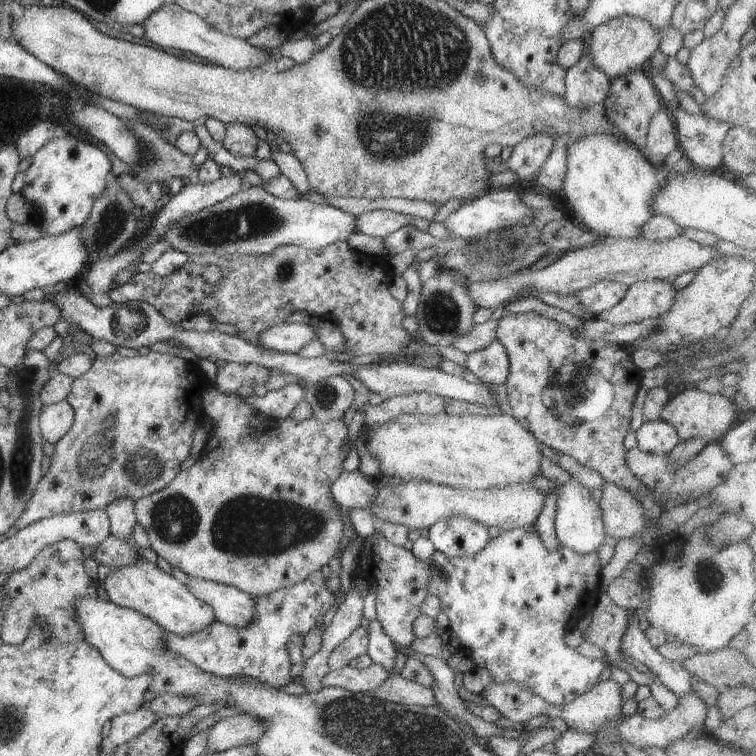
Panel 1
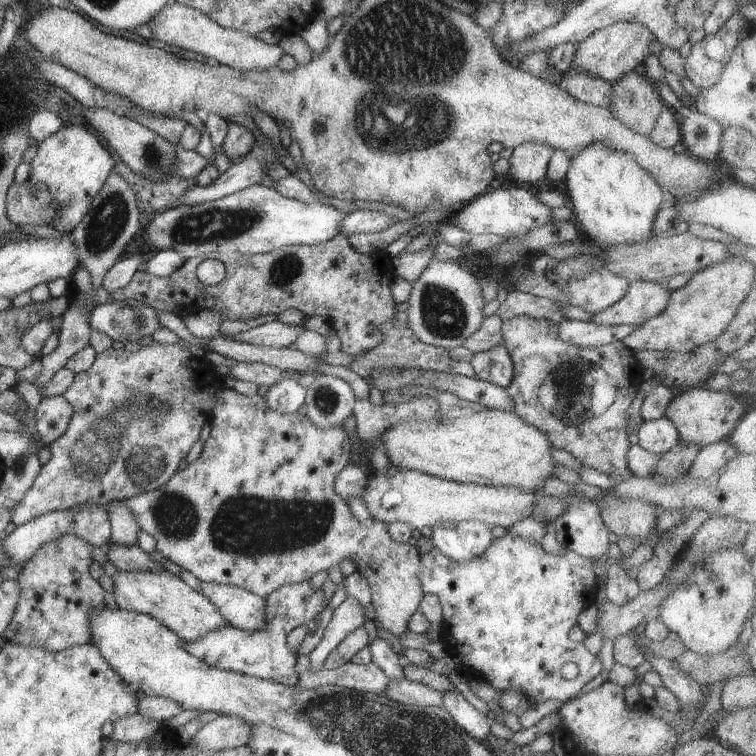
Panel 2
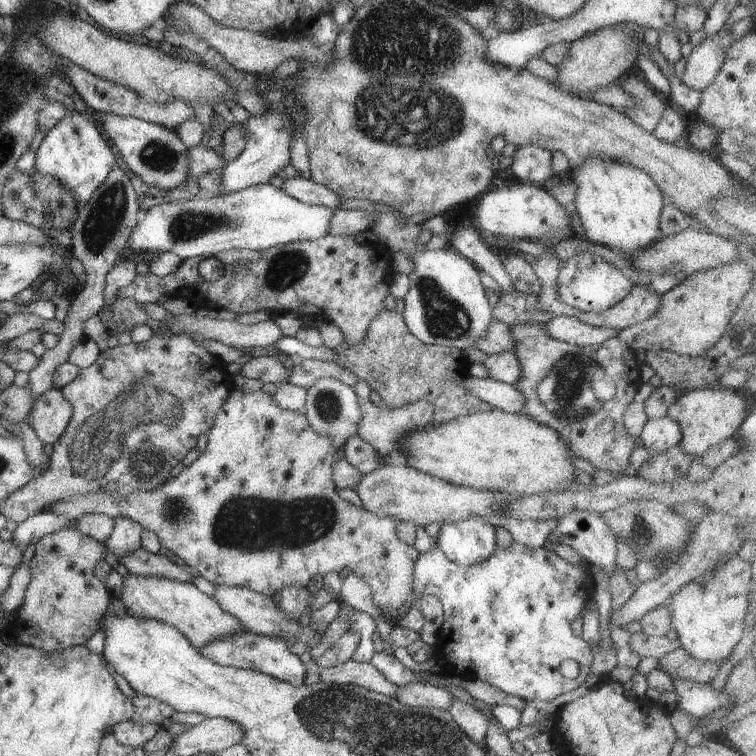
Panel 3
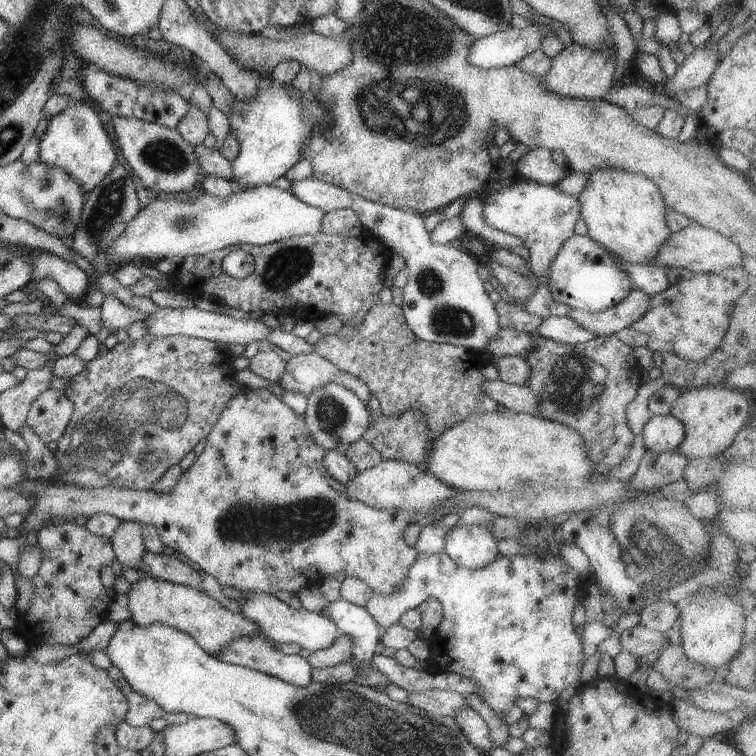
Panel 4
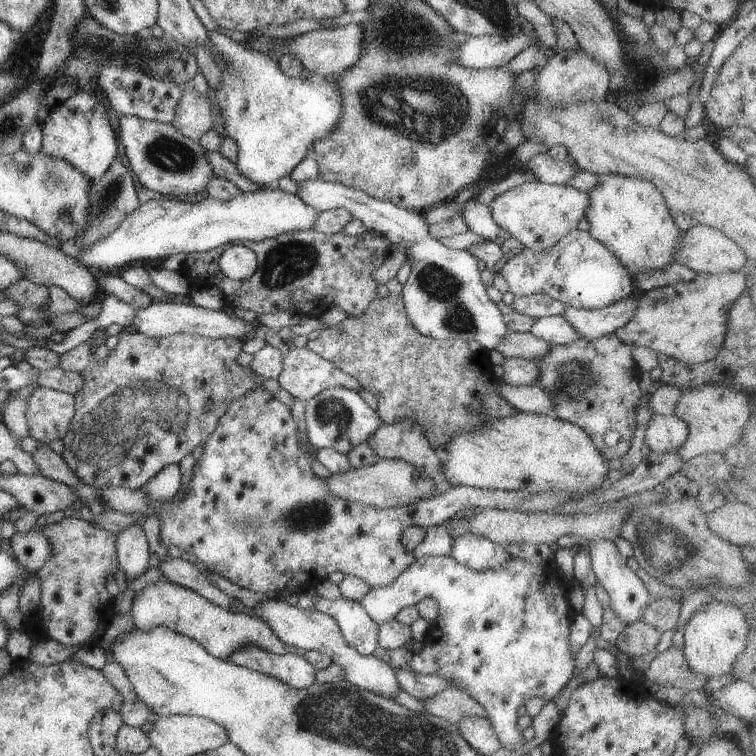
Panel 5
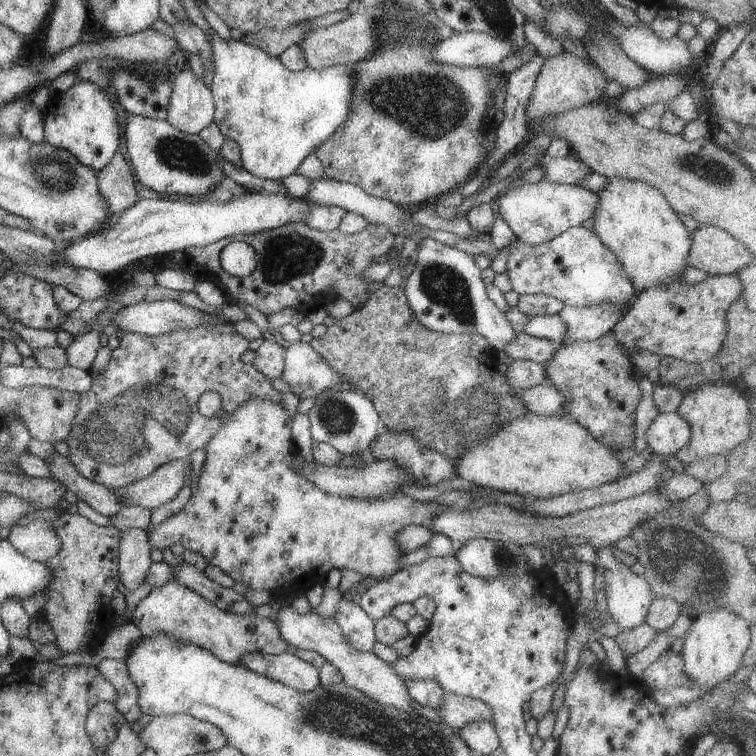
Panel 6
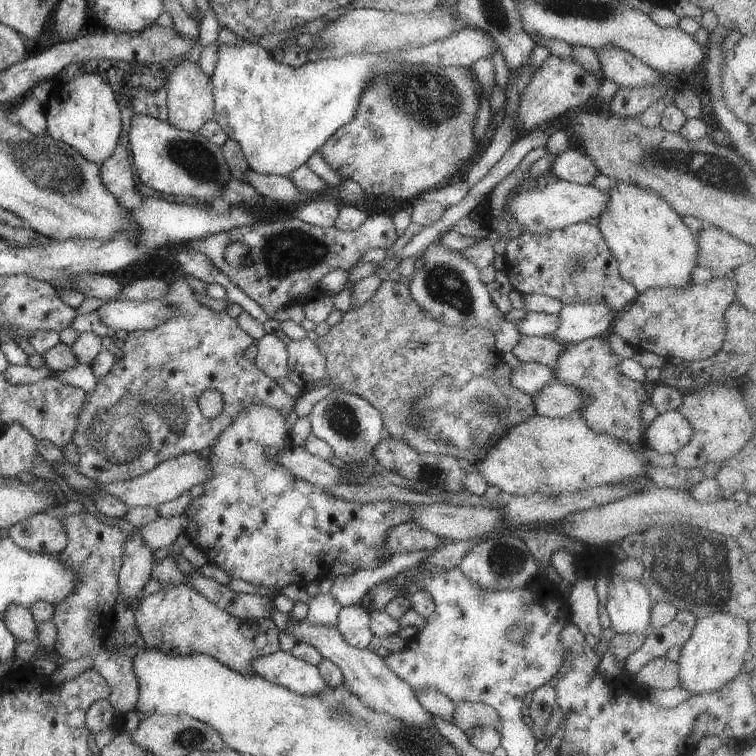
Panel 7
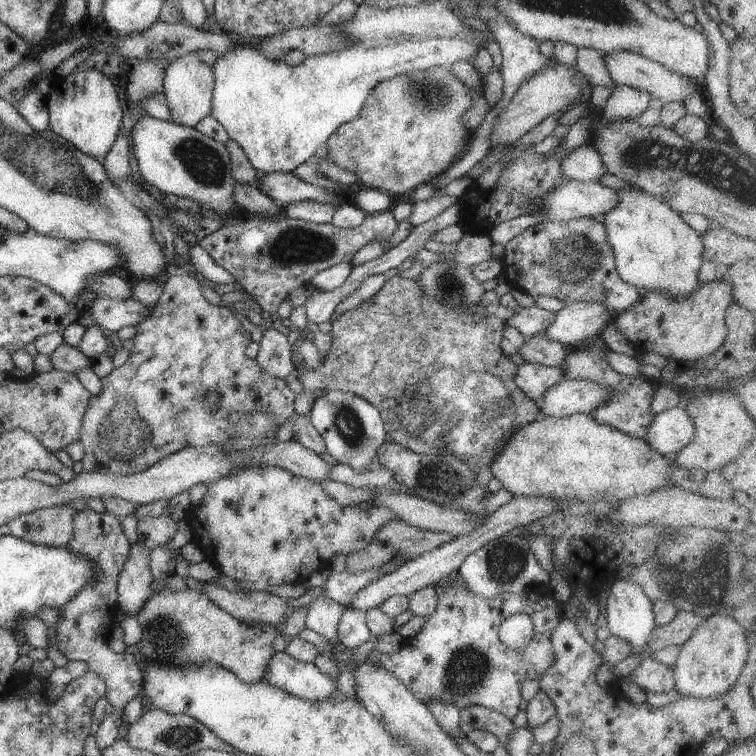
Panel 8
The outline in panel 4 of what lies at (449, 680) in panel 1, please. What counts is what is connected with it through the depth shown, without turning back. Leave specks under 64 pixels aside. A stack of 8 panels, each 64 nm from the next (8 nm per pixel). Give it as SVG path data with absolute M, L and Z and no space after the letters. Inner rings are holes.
M470 706L460 707L455 712L454 718L465 732L467 739L484 754L487 755L490 750L495 748L489 740L488 726L479 712Z

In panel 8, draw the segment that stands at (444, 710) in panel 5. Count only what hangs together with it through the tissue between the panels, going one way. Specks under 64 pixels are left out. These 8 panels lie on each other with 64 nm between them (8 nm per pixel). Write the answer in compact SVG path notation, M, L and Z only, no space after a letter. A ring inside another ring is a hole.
M482 706L462 708L460 717L460 728L464 733L468 734L473 730L490 731L500 740L502 748L506 748L506 744L511 743L513 735L519 732L508 716Z

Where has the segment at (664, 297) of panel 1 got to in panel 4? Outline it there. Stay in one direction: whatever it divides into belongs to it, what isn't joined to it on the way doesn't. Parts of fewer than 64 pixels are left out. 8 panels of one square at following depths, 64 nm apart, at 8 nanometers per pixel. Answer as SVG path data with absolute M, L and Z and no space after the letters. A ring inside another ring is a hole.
M632 289L624 300L606 310L590 313L572 309L568 316L597 336L611 335L640 320L646 314L651 298L640 289Z

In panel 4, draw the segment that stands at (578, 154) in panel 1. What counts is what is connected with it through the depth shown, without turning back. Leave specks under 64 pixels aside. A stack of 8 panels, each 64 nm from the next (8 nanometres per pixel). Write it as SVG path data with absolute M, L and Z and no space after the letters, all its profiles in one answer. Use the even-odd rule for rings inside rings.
M611 168L598 170L587 176L588 184L578 196L581 204L580 217L588 228L587 235L607 248L618 260L626 260L632 264L652 265L660 247L663 248L665 240L672 234L666 222L668 208L662 193L658 190L658 185L646 175Z

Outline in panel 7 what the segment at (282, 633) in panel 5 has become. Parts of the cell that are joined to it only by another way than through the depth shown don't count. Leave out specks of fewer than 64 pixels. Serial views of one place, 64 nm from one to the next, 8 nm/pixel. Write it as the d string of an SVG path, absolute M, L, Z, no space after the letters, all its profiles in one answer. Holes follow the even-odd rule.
M304 618L300 622L289 621L286 632L290 636L294 636L294 640L297 642L306 642L312 648L316 648L323 658L332 660L343 673L345 686L355 696L358 696L364 705L376 710L376 712L384 712L392 718L398 718L402 724L406 724L410 728L414 728L414 726L420 726L420 728L430 726L432 728L434 726L432 714L418 702L412 688L404 680L398 678L384 664L384 660L380 656L376 656L368 649L358 649L346 644L346 640L338 632L337 626L332 626L332 628L330 626L316 626Z

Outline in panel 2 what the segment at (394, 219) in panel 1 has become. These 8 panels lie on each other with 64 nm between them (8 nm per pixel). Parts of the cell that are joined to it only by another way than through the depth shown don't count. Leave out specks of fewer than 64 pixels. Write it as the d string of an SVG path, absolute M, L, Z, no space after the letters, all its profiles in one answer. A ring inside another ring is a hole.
M358 209L348 213L341 220L339 232L342 234L354 234L361 232L382 232L394 224L394 218L382 211L369 211Z

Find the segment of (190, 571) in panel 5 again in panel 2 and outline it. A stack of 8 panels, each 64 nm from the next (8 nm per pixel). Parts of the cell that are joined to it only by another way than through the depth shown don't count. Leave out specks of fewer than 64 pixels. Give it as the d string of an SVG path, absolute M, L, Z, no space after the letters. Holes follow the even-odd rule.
M110 541L107 545L108 548L105 550L107 560L120 571L163 569L160 563L152 560L137 543L121 545Z

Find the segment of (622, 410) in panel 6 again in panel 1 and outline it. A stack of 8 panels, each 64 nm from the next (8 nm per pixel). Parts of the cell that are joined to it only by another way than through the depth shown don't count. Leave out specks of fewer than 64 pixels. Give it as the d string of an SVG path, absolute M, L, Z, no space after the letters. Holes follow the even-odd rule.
M508 313L499 320L495 335L496 339L506 347L509 356L510 372L508 373L508 378L504 385L507 388L507 397L511 404L511 415L518 420L526 430L533 432L534 436L540 442L546 444L546 446L554 448L558 453L572 456L574 460L578 460L578 462L586 466L586 468L596 470L596 472L604 478L606 483L614 483L616 486L628 489L635 496L635 499L643 506L643 512L645 513L645 529L654 526L659 522L660 514L664 510L662 504L660 504L660 502L658 502L658 500L656 500L650 493L641 491L643 484L640 479L637 479L636 476L633 475L633 472L630 470L625 459L627 449L624 445L624 436L631 430L631 418L633 415L631 408L637 397L637 392L641 388L641 379L644 371L634 364L627 349L624 348L623 345L610 344L610 346L606 346L606 348L602 348L602 350L594 350L594 352L590 352L590 339L583 339L582 337L575 338L573 329L568 328L568 326L564 326L564 324L560 324L555 320L541 317L536 313Z

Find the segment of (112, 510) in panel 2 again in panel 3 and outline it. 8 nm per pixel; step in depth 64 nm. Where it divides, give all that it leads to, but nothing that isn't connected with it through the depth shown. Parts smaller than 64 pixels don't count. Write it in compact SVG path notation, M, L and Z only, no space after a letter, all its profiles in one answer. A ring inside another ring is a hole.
M122 515L117 516L114 520L113 531L105 542L105 546L120 558L141 547L140 532L142 532L143 526Z

